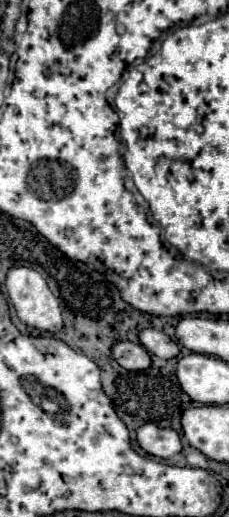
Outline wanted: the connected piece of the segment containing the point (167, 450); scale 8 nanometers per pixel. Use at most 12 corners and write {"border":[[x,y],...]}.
{"border":[[154,423],[138,427],[138,445],[148,455],[168,459],[182,451],[174,429]]}

